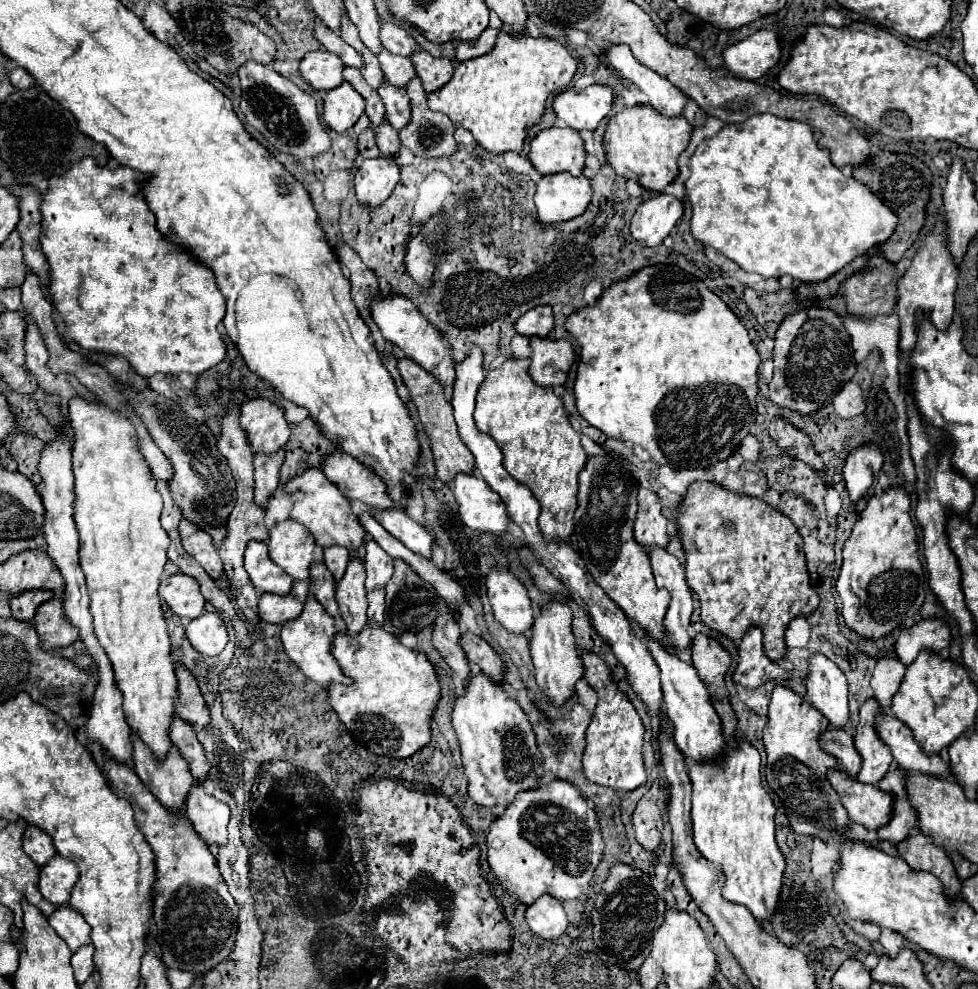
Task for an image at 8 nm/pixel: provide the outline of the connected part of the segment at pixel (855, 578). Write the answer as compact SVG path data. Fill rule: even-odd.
M891 487L881 495L873 495L859 513L853 533L843 545L837 593L843 599L841 615L845 623L859 635L875 641L889 635L895 627L903 627L921 609L925 599L923 567L905 489ZM849 587L855 593L853 599L849 599Z

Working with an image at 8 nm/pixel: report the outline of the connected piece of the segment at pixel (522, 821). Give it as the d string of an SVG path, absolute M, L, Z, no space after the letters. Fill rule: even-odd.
M561 779L549 785L543 783L533 791L517 793L515 801L491 825L489 835L487 835L487 861L489 861L491 871L497 875L499 883L513 899L529 905L525 913L529 929L537 937L543 937L543 939L557 939L559 935L565 933L567 913L559 901L577 899L589 889L593 873L603 859L603 849L605 849L605 843L601 839L599 817L595 809L589 805L587 799L581 797L581 793L569 781L561 781Z

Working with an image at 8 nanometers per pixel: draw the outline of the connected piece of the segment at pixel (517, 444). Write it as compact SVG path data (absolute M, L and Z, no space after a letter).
M507 359L501 367L487 371L477 391L475 423L479 431L491 435L497 441L499 449L503 451L503 467L509 471L509 475L515 481L527 485L535 499L541 503L539 529L545 539L567 539L573 533L573 515L577 509L577 479L587 463L587 453L581 447L579 433L569 423L569 417L563 409L563 401L553 393L553 387L541 387L533 383L527 373L529 363L529 359Z

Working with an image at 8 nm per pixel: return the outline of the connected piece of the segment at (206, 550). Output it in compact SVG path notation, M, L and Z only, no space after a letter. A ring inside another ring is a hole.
M181 519L181 523L179 523L179 535L181 535L183 549L191 557L195 557L201 563L201 567L213 579L219 579L223 575L223 563L221 563L221 557L217 555L217 551L213 547L211 537L205 531L201 531L197 525L189 523L187 519Z

